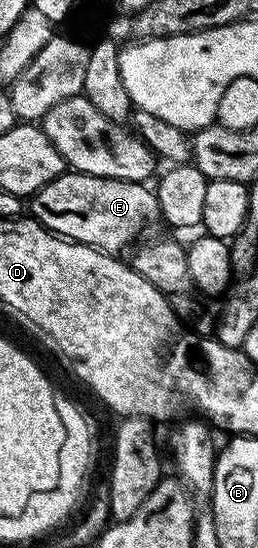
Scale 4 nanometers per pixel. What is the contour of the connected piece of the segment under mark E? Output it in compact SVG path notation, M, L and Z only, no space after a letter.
M65 170L30 197L29 212L47 231L64 240L87 244L108 254L123 254L119 252L125 251L127 247L130 249L144 235L143 227L150 220L160 219L155 193L147 187L146 183Z

